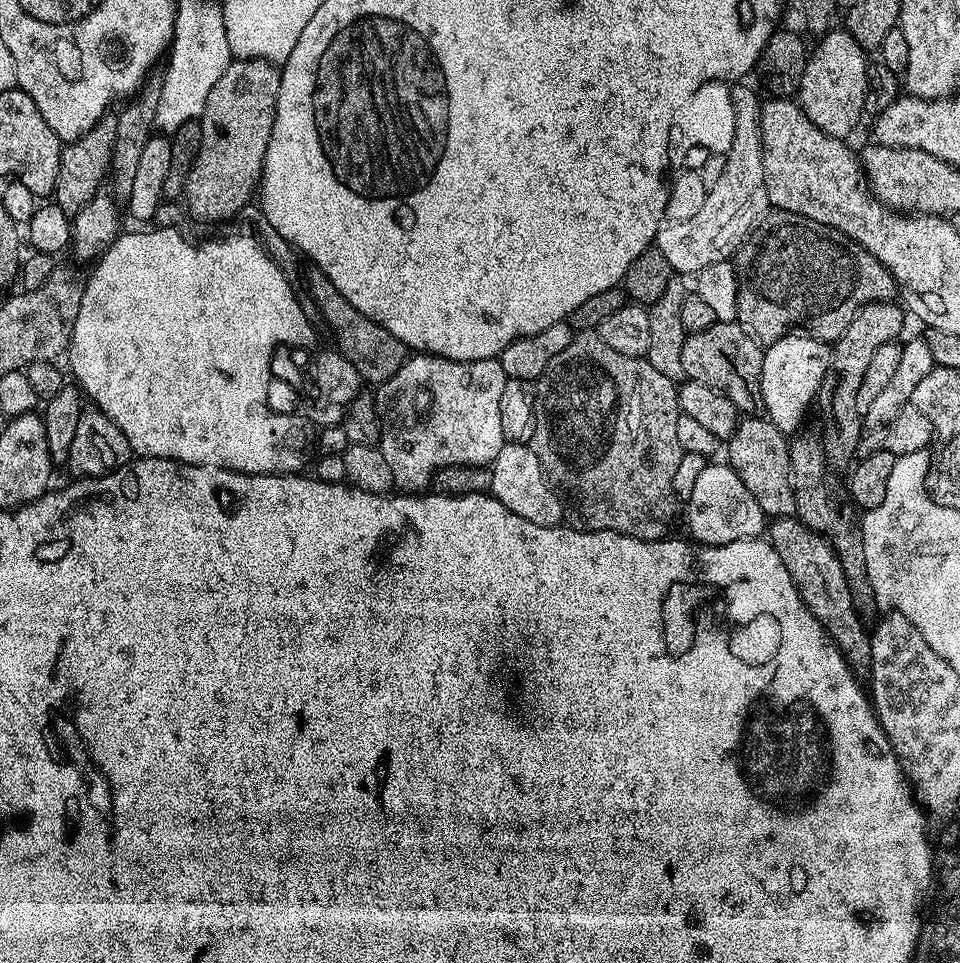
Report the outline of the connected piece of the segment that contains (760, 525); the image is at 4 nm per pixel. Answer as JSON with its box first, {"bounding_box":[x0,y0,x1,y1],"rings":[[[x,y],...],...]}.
{"bounding_box":[686,463,766,544],"rings":[[[705,463],[694,490],[686,498],[686,520],[692,531],[691,539],[697,544],[729,544],[735,540],[750,540],[759,537],[766,528],[763,510],[754,502],[754,494],[746,490],[742,478],[727,463]]]}

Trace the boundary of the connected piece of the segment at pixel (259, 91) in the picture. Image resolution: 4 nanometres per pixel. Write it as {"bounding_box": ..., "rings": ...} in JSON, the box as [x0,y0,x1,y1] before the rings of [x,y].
{"bounding_box":[183,60,281,224],"rings":[[[237,60],[214,82],[210,98],[206,98],[206,110],[198,121],[200,126],[200,149],[192,162],[188,181],[184,183],[183,199],[188,199],[188,208],[196,220],[216,224],[236,216],[248,203],[253,203],[258,185],[264,175],[266,146],[274,130],[274,114],[278,102],[281,69],[270,60]]]}

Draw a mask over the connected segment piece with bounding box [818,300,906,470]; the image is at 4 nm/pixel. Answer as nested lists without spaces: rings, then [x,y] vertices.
[[[879,300],[867,304],[846,326],[843,334],[834,341],[832,361],[824,375],[820,387],[818,408],[824,415],[822,443],[829,465],[833,469],[851,469],[860,446],[860,437],[865,431],[862,409],[858,406],[858,390],[862,390],[862,380],[866,378],[866,368],[870,358],[874,358],[881,346],[893,343],[904,328],[906,312],[899,303]]]

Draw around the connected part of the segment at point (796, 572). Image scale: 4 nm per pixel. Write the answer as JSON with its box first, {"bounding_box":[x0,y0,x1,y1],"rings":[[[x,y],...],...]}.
{"bounding_box":[766,516,872,673],"rings":[[[782,516],[767,525],[766,539],[778,558],[782,558],[782,566],[790,570],[804,605],[811,610],[814,618],[818,618],[853,672],[867,673],[872,667],[872,638],[866,630],[864,633],[864,624],[859,620],[861,617],[856,605],[852,603],[846,574],[842,574],[842,562],[838,562],[838,554],[834,554],[828,538],[810,530],[795,516]]]}

